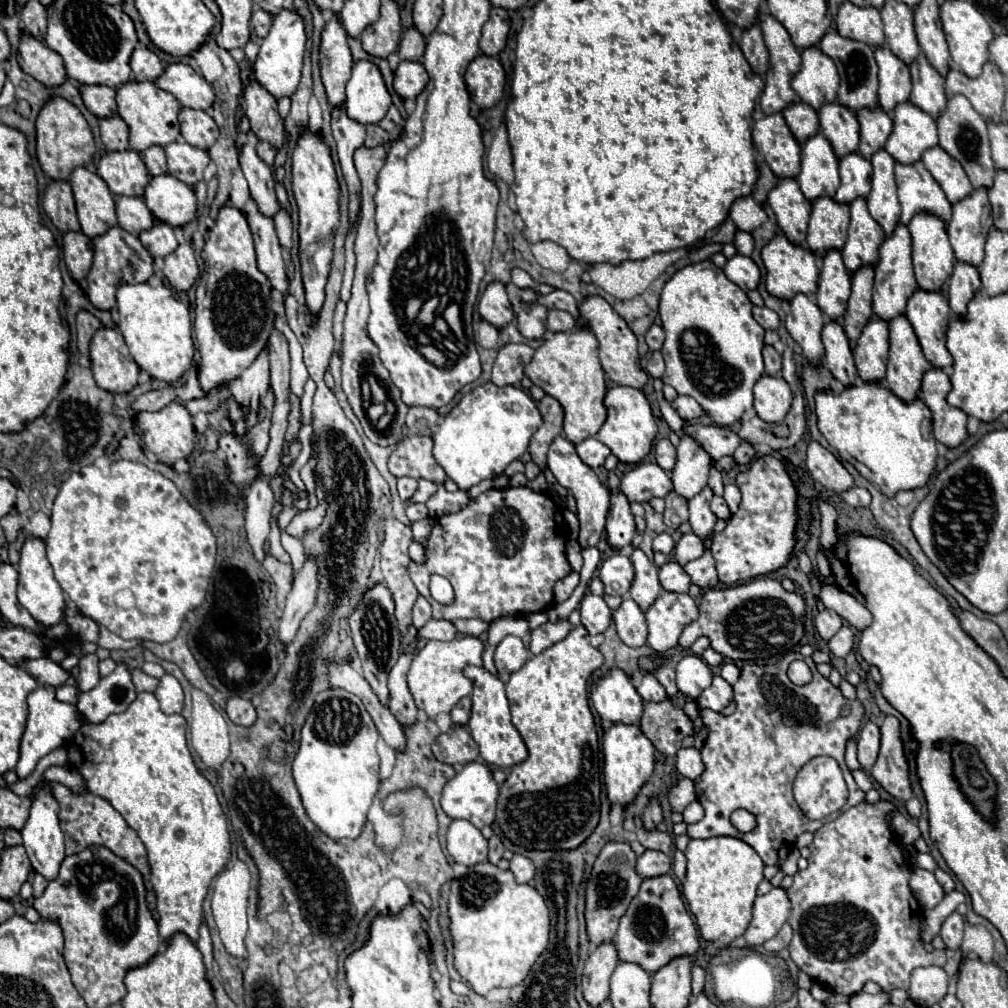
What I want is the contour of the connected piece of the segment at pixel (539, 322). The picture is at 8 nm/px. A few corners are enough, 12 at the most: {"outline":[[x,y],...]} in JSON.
{"outline":[[522,304],[518,330],[528,340],[546,334],[546,308]]}

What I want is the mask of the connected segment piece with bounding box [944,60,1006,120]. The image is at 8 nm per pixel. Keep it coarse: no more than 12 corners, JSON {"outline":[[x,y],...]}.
{"outline":[[992,60],[978,78],[948,70],[946,94],[964,94],[986,120],[1002,120],[1006,80]]}

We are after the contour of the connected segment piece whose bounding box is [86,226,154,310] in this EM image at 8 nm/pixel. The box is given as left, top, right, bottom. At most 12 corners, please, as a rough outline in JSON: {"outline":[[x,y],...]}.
{"outline":[[118,226],[92,238],[88,298],[116,306],[120,284],[146,282],[152,256],[126,244]]}

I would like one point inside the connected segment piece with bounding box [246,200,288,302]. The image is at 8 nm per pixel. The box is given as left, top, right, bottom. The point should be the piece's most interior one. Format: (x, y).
(268, 252)

